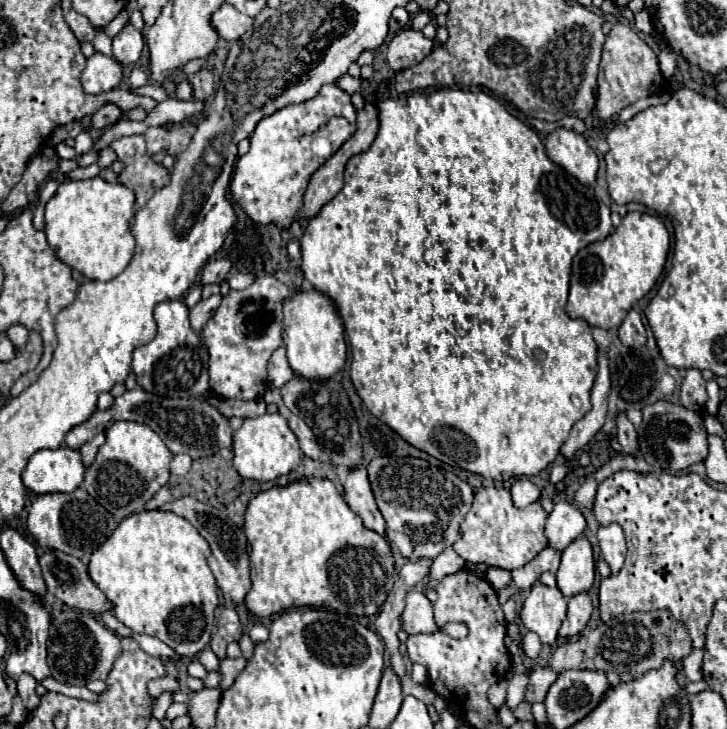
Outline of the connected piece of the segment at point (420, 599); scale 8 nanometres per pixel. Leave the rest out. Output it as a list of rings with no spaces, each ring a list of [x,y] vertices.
[[[409,591],[405,609],[401,613],[401,627],[405,633],[431,633],[437,631],[433,621],[433,607],[423,591]]]

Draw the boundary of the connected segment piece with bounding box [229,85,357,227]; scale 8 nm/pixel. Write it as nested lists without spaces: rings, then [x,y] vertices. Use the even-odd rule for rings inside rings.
[[[323,85],[317,97],[299,105],[287,105],[261,119],[249,137],[249,153],[237,159],[229,187],[233,197],[239,199],[245,213],[255,223],[279,223],[289,227],[301,209],[301,199],[309,177],[325,163],[325,159],[311,151],[313,139],[329,139],[331,149],[337,151],[355,133],[355,119],[357,111],[351,103],[351,95],[337,85]]]

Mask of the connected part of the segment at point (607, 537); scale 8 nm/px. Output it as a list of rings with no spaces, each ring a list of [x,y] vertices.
[[[611,523],[607,527],[599,527],[597,539],[599,539],[603,559],[609,563],[613,573],[619,573],[619,569],[623,567],[623,561],[625,561],[625,553],[627,553],[623,529],[617,523]]]

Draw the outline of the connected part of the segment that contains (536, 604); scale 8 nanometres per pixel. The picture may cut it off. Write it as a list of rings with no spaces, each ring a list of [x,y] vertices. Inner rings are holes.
[[[537,581],[523,603],[521,621],[529,631],[539,635],[541,643],[553,645],[559,627],[565,619],[565,613],[567,613],[567,601],[563,593]]]

